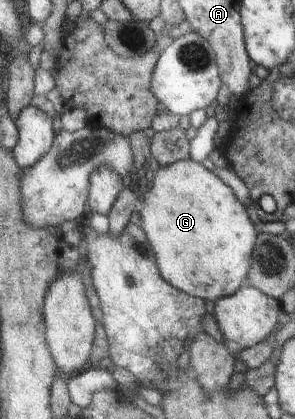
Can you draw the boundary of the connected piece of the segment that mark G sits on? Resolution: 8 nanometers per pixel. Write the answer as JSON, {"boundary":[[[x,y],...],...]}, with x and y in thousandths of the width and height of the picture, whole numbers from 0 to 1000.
{"boundary":[[[644,377],[542,396],[505,415],[502,456],[481,470],[471,511],[525,613],[542,613],[542,652],[597,690],[678,714],[742,716],[841,683],[854,589],[881,547],[841,508],[841,489],[800,470],[800,451],[688,394]]]}

